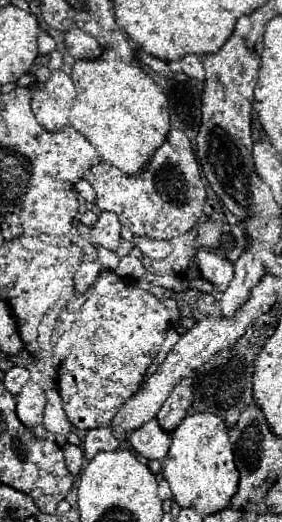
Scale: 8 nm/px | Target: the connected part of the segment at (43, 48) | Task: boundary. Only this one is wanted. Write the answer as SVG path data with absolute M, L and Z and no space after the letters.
M41 30L41 32L37 34L37 44L39 44L39 54L41 54L41 56L47 56L47 54L51 54L51 52L55 50L55 40L53 40L53 36L51 36L49 32L45 32L45 30Z

